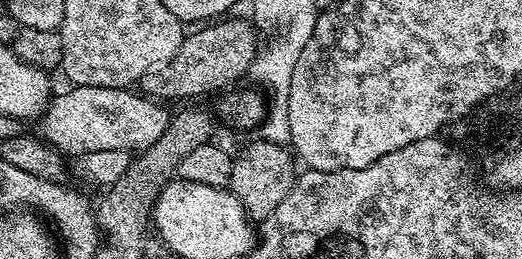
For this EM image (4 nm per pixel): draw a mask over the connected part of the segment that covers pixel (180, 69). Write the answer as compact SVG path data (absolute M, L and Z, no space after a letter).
M218 19L195 29L198 30L191 37L190 34L183 36L180 51L176 51L168 67L160 67L160 71L142 77L140 89L145 96L162 103L186 103L191 99L202 99L198 97L205 93L225 90L230 87L225 85L249 74L250 65L260 48L259 42L254 42L255 26L249 20Z

